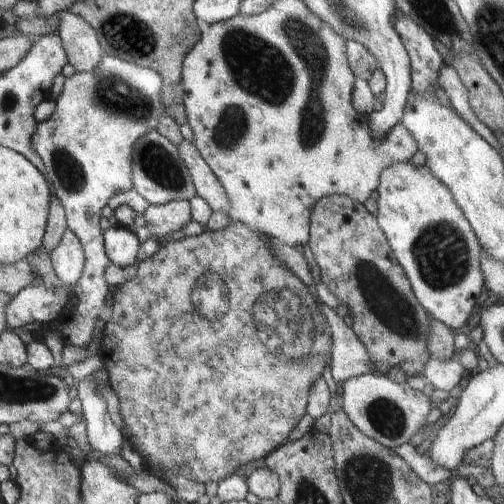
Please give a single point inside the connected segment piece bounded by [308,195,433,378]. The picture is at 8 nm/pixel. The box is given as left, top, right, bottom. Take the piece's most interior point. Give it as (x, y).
(357, 264)

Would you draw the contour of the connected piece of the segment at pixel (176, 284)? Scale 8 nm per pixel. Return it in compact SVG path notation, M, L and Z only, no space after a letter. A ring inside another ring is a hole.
M234 221L218 231L205 228L205 231L197 237L177 236L162 242L160 250L140 264L138 276L114 291L114 314L108 323L108 332L105 331L102 352L110 368L108 372L112 376L111 385L122 400L122 414L129 430L130 443L144 458L146 469L168 483L171 478L180 475L205 485L206 482L218 482L232 474L246 472L254 461L266 457L287 442L288 434L307 413L308 395L312 383L322 374L326 365L331 366L330 329L319 311L314 295L307 285L286 269L271 253L273 245L272 242L268 244L267 241L267 235L257 233L244 223ZM200 290L208 290L208 294L216 294L216 298L220 298L220 306L224 306L224 302L228 302L230 298L228 314L224 314L224 318L216 318L216 310L212 310L212 306L200 306ZM210 424L214 424L212 434L208 428Z

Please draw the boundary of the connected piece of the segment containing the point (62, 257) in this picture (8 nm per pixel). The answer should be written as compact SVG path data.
M69 228L52 258L57 273L67 287L73 288L82 280L87 268L87 250L79 234Z

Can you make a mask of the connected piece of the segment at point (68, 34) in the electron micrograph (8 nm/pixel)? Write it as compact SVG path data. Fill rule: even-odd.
M70 9L59 12L59 17L59 33L76 72L96 70L107 51L100 40L99 32L84 17Z

